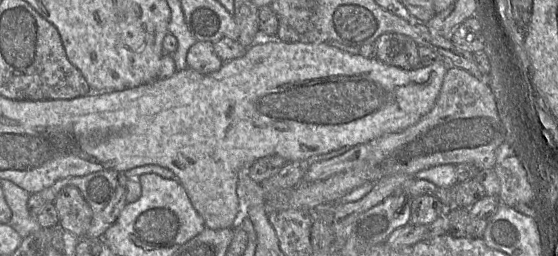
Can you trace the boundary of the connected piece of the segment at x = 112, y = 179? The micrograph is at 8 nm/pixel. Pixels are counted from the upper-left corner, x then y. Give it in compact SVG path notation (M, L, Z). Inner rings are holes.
M102 170L80 177L67 177L56 181L50 187L43 189L38 194L46 203L53 203L58 193L66 186L75 186L92 209L91 225L86 232L86 238L101 238L105 231L117 220L127 204L126 183L128 177L116 170Z

